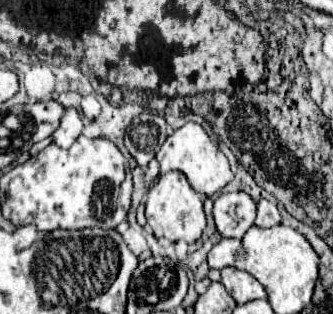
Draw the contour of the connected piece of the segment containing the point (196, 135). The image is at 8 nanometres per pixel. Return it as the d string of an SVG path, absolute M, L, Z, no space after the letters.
M187 122L185 126L181 126L173 134L169 134L167 140L163 142L161 150L157 152L157 160L161 164L161 174L171 172L171 170L183 172L187 176L189 184L193 186L193 190L199 194L211 196L211 194L223 190L233 180L233 172L229 168L227 156L217 148L217 142L211 140L209 134L203 130L203 126L197 122Z

